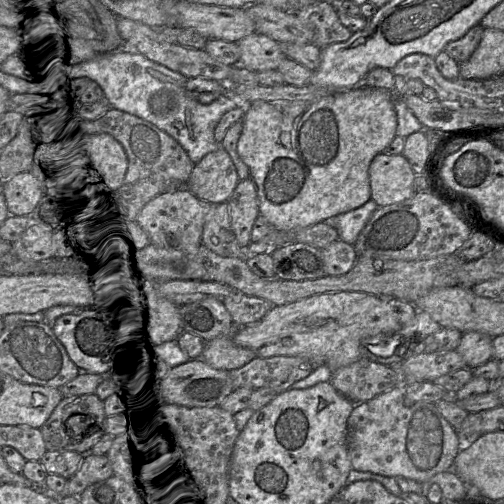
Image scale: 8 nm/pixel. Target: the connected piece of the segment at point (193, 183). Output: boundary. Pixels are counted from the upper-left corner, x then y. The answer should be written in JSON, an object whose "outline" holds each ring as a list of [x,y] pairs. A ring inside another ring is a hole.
{"outline":[[[219,147],[194,165],[185,188],[212,205],[227,202],[239,177],[229,154]]]}

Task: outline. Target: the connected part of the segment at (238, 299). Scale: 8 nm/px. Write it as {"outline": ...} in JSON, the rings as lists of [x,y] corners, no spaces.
{"outline":[[[239,291],[227,295],[222,302],[233,319],[234,329],[260,321],[272,308],[270,302]]]}

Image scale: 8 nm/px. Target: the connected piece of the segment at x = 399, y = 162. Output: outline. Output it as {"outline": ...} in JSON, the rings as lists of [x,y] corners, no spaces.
{"outline":[[[378,154],[369,166],[371,199],[383,207],[413,197],[415,176],[404,155]]]}

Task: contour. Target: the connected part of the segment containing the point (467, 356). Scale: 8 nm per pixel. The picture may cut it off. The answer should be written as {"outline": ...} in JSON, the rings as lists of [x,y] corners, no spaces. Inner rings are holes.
{"outline":[[[477,331],[463,333],[455,349],[463,358],[467,368],[475,368],[493,358],[493,337]]]}

